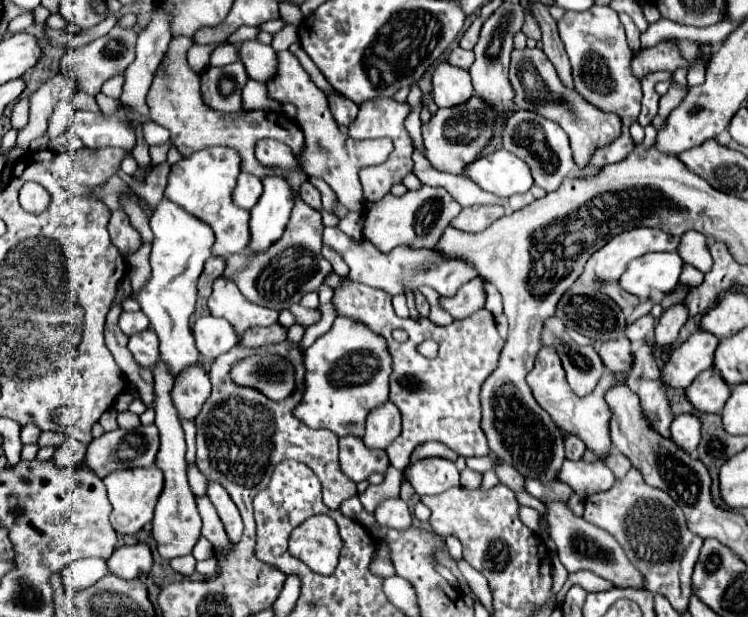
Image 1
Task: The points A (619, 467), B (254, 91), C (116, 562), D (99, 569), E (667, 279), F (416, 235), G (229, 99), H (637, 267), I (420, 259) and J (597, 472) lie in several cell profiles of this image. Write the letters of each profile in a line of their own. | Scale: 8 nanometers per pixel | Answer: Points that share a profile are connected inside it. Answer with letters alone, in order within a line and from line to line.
A
B
C
D
E H
F
G
I
J

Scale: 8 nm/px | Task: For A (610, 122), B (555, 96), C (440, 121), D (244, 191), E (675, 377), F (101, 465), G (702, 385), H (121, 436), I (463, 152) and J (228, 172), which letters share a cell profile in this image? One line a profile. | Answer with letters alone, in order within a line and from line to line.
A B
C I
D
E
F H
G
J

